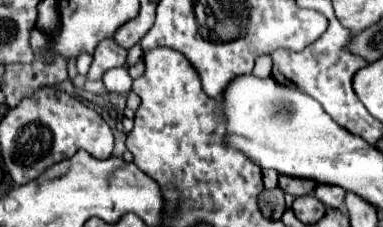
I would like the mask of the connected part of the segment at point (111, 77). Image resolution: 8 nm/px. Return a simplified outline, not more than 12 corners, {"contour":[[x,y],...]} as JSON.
{"contour":[[125,68],[103,74],[109,92],[129,92],[131,76]]}

